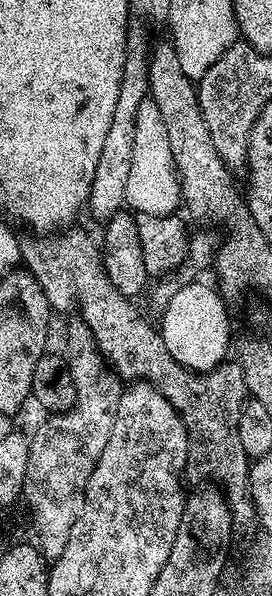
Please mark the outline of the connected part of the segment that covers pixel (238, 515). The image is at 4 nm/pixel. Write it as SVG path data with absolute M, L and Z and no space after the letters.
M68 227L63 231L53 232L48 237L49 241L42 242L33 253L25 252L22 261L27 272L35 275L36 282L42 287L42 291L46 295L48 305L57 314L68 313L75 305L80 308L79 320L87 325L92 337L96 340L97 349L104 354L110 362L111 368L121 378L132 377L128 379L147 381L179 411L180 418L184 420L184 426L188 428L188 459L194 469L196 465L197 475L204 477L200 479L211 479L218 483L224 496L228 498L228 510L232 513L233 522L251 522L255 518L256 508L252 502L252 493L248 490L250 459L242 451L242 443L238 440L238 419L242 416L242 407L245 401L249 400L250 394L239 360L232 359L227 363L215 365L208 373L194 373L185 365L176 362L174 355L170 355L170 351L166 351L163 332L158 331L157 326L155 329L132 306L135 304L129 298L123 297L112 286L108 276L104 274L102 253L97 242L96 245L92 242L92 237L86 230L76 228Z

